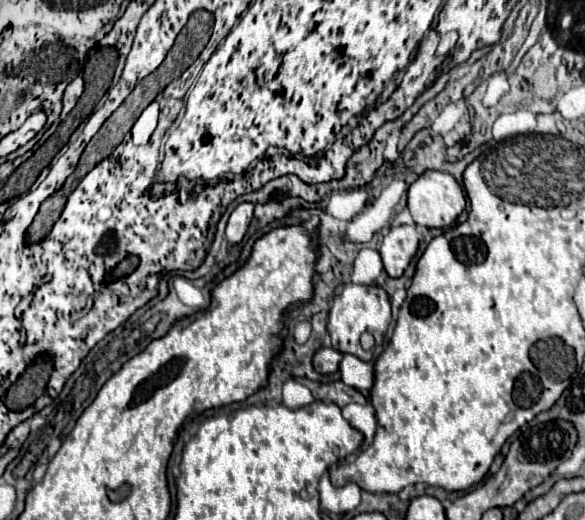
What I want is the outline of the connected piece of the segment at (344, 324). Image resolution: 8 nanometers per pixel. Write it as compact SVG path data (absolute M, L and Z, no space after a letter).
M346 284L342 294L338 298L334 298L328 314L328 334L332 338L332 348L342 352L342 354L352 354L364 362L370 362L374 358L374 352L362 350L360 336L364 332L370 332L370 334L374 334L376 344L380 346L384 342L384 334L386 334L390 322L392 322L390 298L380 286L376 286L376 284L372 284L372 286Z

